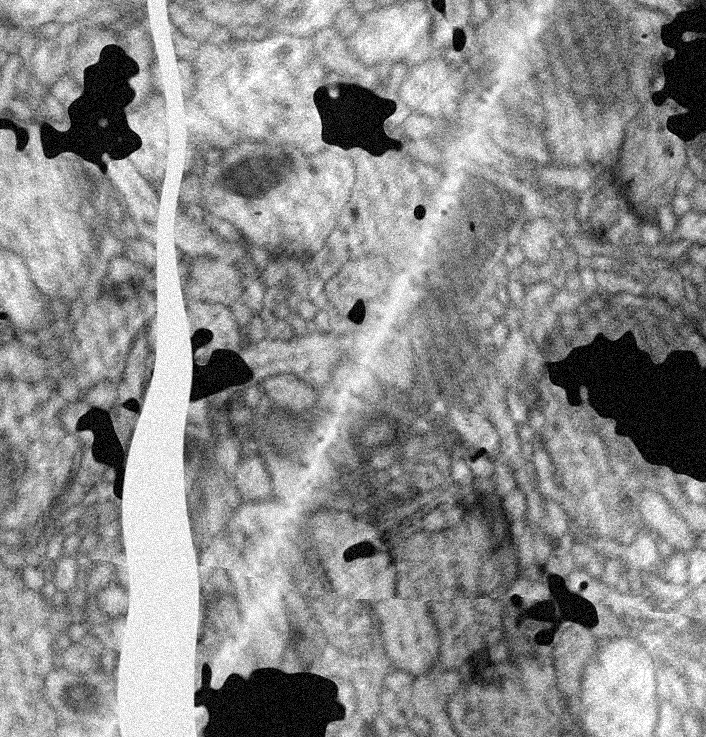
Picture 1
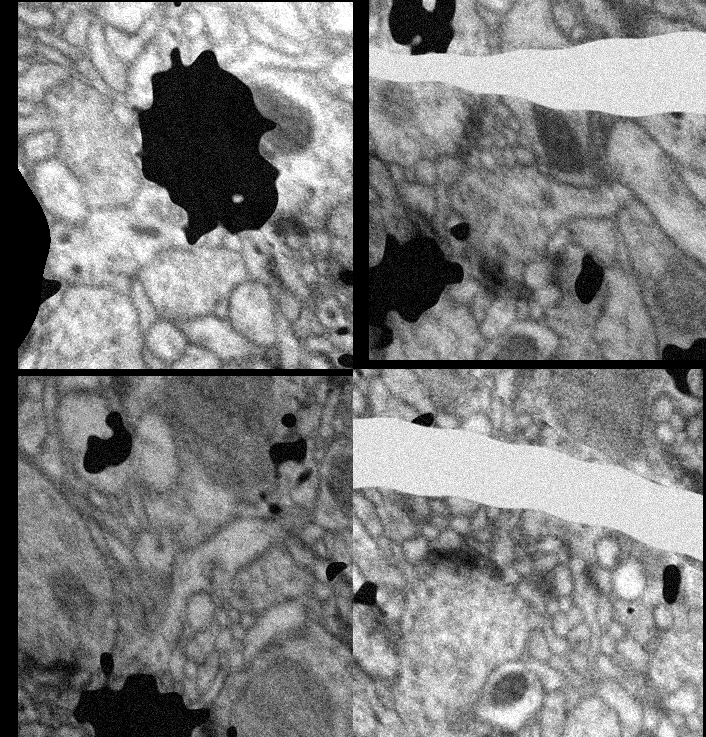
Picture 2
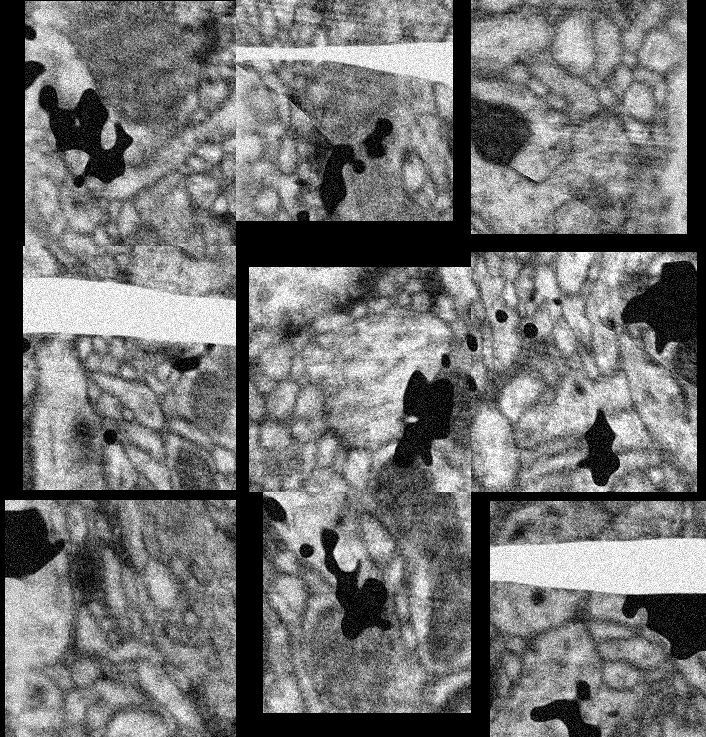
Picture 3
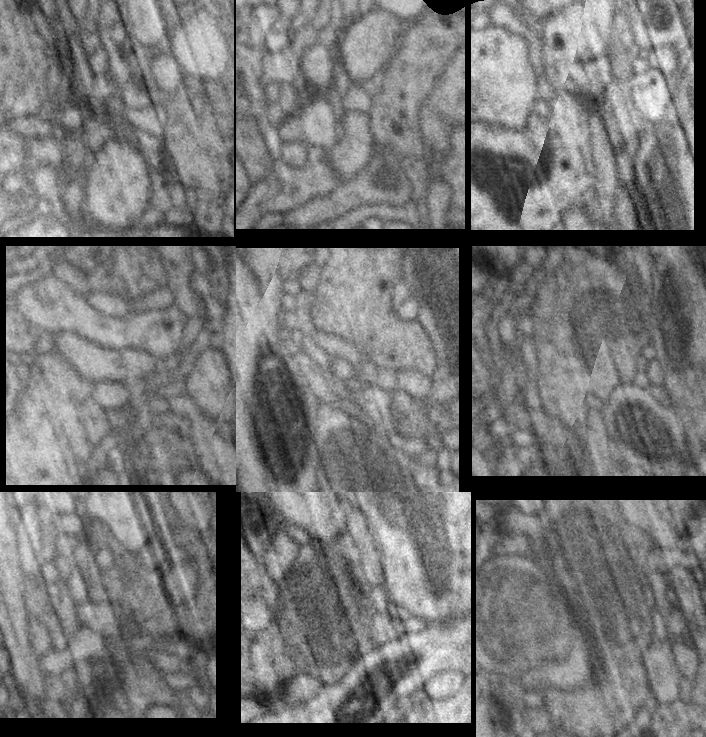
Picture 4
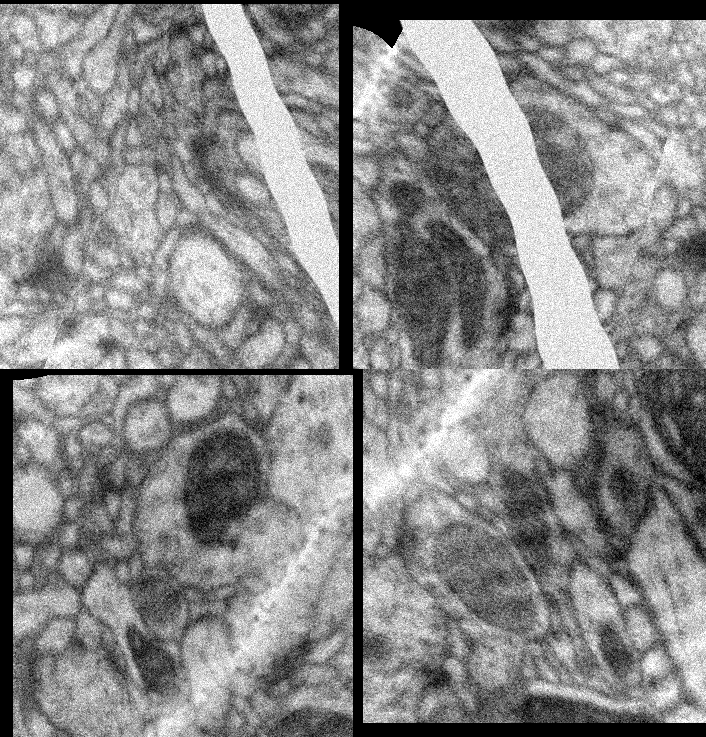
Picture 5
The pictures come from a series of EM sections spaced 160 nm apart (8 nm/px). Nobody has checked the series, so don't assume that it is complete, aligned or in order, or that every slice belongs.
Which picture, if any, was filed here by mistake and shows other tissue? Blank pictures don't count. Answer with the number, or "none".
none

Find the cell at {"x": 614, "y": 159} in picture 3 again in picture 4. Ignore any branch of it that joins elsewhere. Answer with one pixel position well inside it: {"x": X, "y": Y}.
{"x": 355, "y": 296}

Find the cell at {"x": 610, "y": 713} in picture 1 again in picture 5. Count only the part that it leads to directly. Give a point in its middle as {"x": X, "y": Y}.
{"x": 209, "y": 284}

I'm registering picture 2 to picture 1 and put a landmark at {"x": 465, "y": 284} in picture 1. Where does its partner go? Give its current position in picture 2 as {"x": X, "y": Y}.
{"x": 149, "y": 668}

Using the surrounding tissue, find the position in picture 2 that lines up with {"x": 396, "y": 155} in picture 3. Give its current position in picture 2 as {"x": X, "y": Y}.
{"x": 646, "y": 386}

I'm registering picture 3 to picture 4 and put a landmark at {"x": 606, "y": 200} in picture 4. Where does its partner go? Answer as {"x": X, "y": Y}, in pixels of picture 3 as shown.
{"x": 574, "y": 190}

